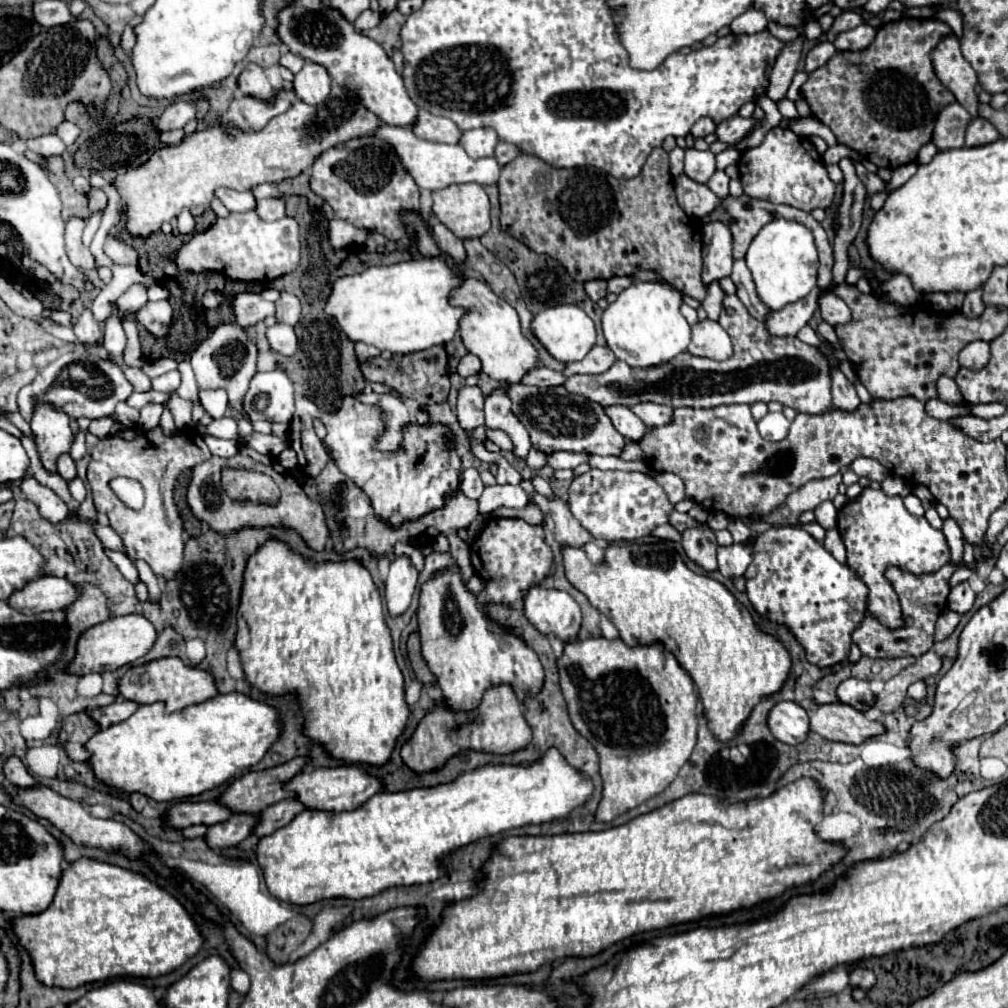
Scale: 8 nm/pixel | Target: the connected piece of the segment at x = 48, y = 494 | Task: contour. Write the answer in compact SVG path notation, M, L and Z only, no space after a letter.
M33 476L23 478L20 489L31 500L43 518L49 522L61 522L67 516L67 504L51 489L41 485Z

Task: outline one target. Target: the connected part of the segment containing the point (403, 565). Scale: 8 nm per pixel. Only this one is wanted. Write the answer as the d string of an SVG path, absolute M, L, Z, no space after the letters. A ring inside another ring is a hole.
M397 556L391 562L389 576L385 580L385 600L391 616L399 616L409 608L415 586L417 586L417 568L413 566L411 558Z

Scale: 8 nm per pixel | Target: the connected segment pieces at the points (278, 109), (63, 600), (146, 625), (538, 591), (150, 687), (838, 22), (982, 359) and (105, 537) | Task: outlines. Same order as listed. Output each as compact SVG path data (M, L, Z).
M279 88L279 104L267 104L261 100L253 100L253 96L239 96L231 102L229 110L219 118L219 122L233 124L247 132L257 132L265 128L265 124L271 118L287 112L295 100L297 100L297 94L285 88Z
M41 576L9 598L9 604L23 614L61 610L79 598L79 588L71 580Z
M127 614L127 616L113 616L105 620L103 624L97 624L89 628L77 642L77 656L71 664L73 674L89 674L89 672L105 672L105 670L117 670L125 664L135 662L137 658L143 658L153 644L157 642L157 628L151 620L147 620L143 614Z
M533 586L525 594L523 606L525 616L541 634L553 632L563 642L577 638L581 610L571 594L555 588Z
M171 656L171 658L161 658L143 666L129 668L123 680L119 682L119 694L139 704L153 704L153 702L163 700L167 704L167 710L173 712L173 710L181 710L185 706L199 704L217 696L217 686L215 686L215 678L211 672L199 666L189 666L181 658Z
M845 10L845 12L841 12L841 14L835 18L833 28L827 32L827 40L833 42L833 38L835 38L839 32L845 32L845 30L855 28L855 26L859 26L859 24L863 24L863 16L861 16L859 12Z
M973 342L973 344L967 344L961 352L959 352L959 364L963 368L969 368L969 370L981 370L985 364L989 362L989 344L987 342Z
M95 524L95 532L97 532L97 536L101 538L101 542L105 544L105 548L109 548L109 550L115 550L115 552L123 552L123 550L125 550L121 536L117 536L117 532L113 532L113 528Z

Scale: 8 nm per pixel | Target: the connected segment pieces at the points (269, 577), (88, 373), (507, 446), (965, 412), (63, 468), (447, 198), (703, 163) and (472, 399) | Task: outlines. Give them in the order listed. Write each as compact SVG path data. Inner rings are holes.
M271 538L267 540L253 556L249 556L247 566L245 566L245 576L243 576L243 592L241 592L241 604L237 610L237 638L235 646L241 654L243 662L243 672L245 678L261 692L279 696L285 692L297 692L301 700L301 708L305 712L305 734L323 744L325 750L335 756L343 758L351 764L369 764L369 766L381 766L389 760L391 750L395 746L397 736L403 732L407 718L409 718L409 706L405 702L405 684L403 684L403 674L397 666L395 652L393 652L393 640L391 640L391 630L385 622L383 614L383 602L377 584L373 582L371 572L359 562L359 560L343 560L343 562L317 562L313 558L305 558L299 552L295 552L287 542Z
M67 352L67 354L61 354L49 366L45 366L31 384L21 388L17 402L19 402L19 412L27 422L31 420L31 412L33 412L33 408L31 408L33 396L41 402L53 402L59 410L67 412L73 418L81 418L81 416L103 418L103 416L111 416L115 406L119 402L127 400L131 396L131 392L133 392L133 384L129 384L129 380L125 380L125 374L117 364L89 356L85 352ZM71 374L73 376L83 374L85 378L71 378Z
M485 428L485 434L487 434L487 438L489 438L489 440L493 440L501 450L513 450L513 442L511 442L511 438L509 438L509 434L507 434L507 432Z
M939 398L929 400L925 404L925 410L927 410L927 414L931 414L933 418L939 418L939 420L949 420L949 418L955 418L955 416L969 416L971 414L969 404L965 404L965 402L949 404L949 402L943 402Z
M61 456L61 460L57 460L57 472L65 480L75 478L75 462L73 462L73 458L71 456Z
M451 184L433 192L435 216L457 238L479 238L491 228L491 204L481 184Z
M695 148L685 150L685 174L695 180L705 184L713 172L715 172L715 154L713 152L699 152Z
M463 386L459 390L459 398L457 398L457 418L459 424L465 430L473 430L475 426L483 424L483 412L481 412L481 404L483 404L485 394L481 392L479 386Z

